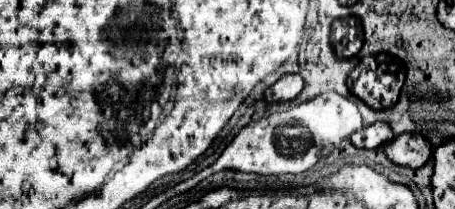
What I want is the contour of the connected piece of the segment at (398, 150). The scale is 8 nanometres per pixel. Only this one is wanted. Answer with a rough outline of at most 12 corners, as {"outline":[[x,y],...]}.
{"outline":[[418,133],[384,145],[394,165],[420,169],[432,145]]}

